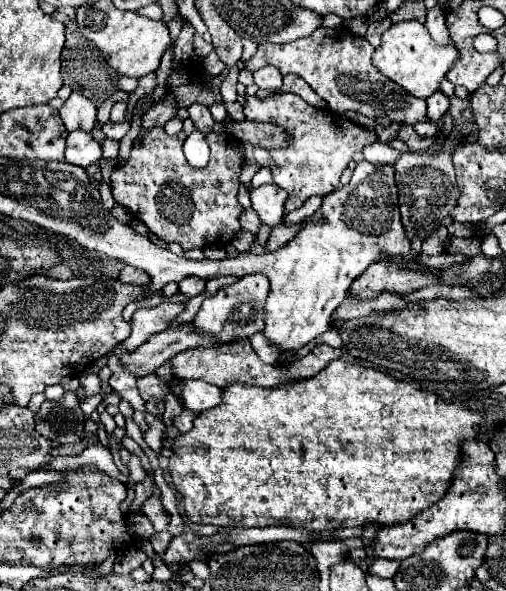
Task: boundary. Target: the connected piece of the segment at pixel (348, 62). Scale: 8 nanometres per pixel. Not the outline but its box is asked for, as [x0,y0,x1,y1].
[244,28,426,124]

